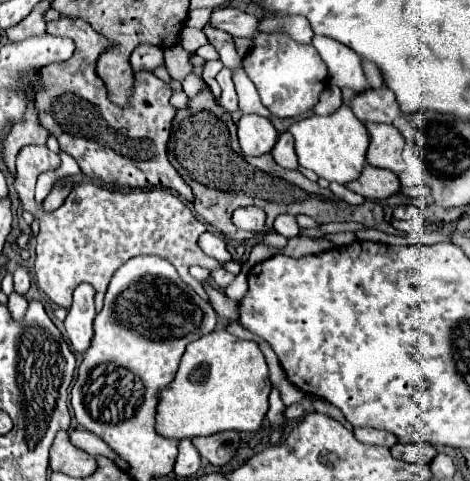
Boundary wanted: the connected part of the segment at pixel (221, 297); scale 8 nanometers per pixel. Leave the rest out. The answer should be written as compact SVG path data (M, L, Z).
M207 281L207 285L203 285L203 289L207 291L209 301L211 301L211 305L213 305L213 309L217 311L219 317L227 317L227 319L233 319L233 321L237 319L237 303L235 301L231 301L221 289L213 287L209 281Z

